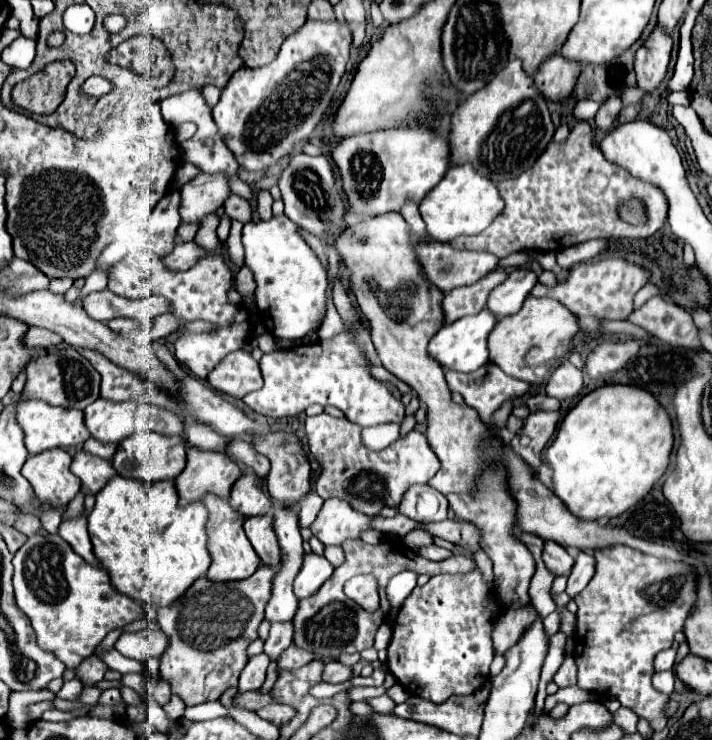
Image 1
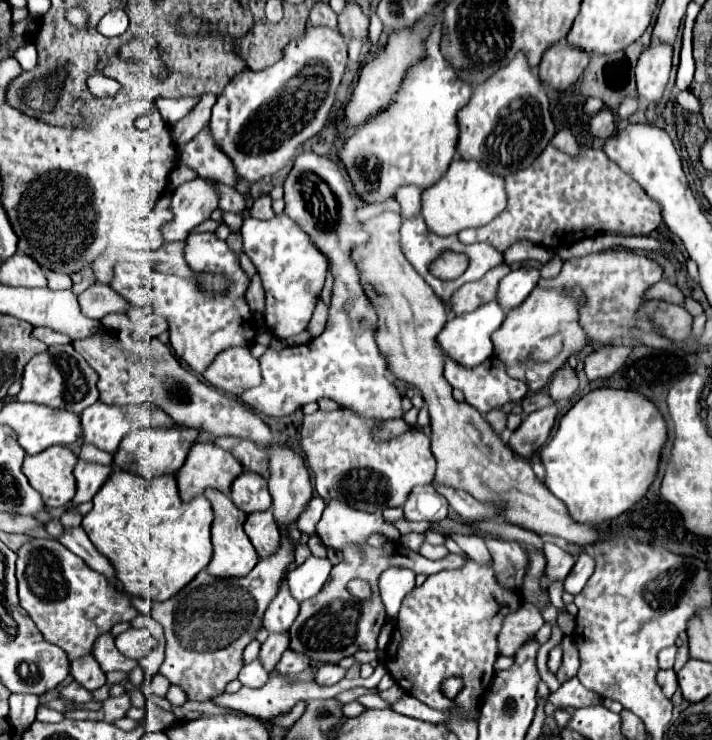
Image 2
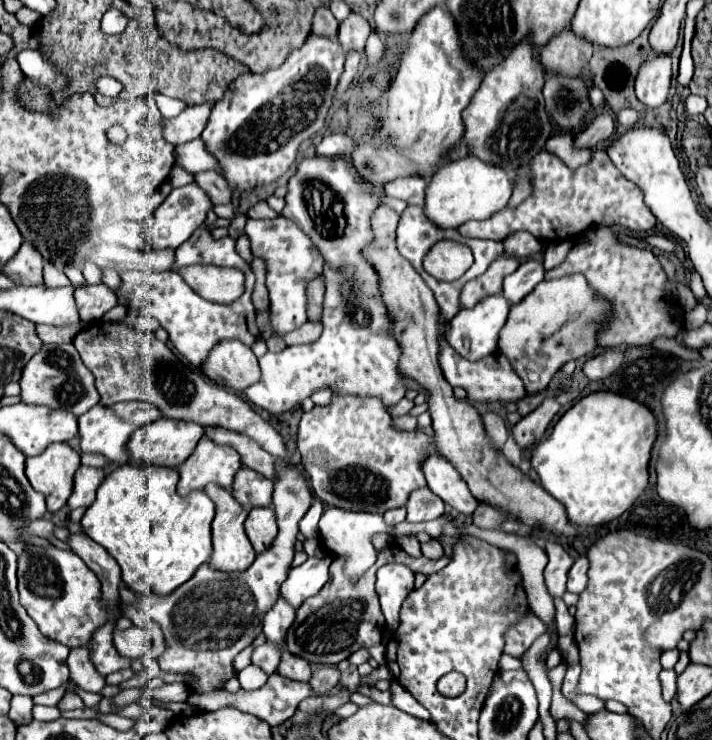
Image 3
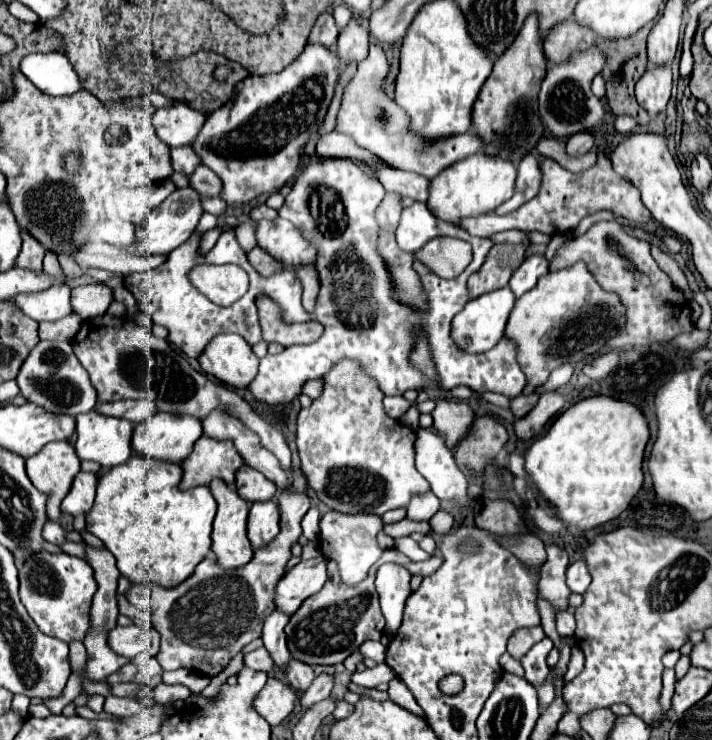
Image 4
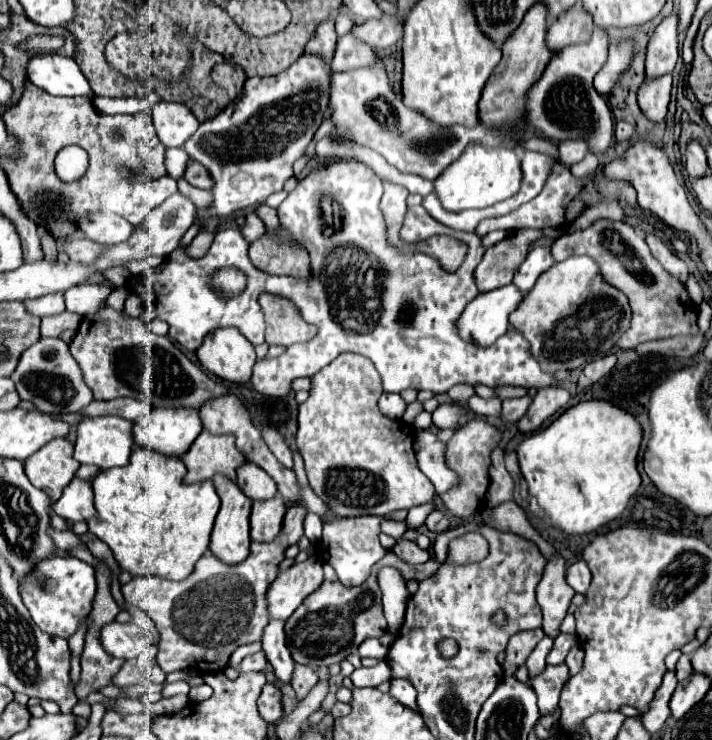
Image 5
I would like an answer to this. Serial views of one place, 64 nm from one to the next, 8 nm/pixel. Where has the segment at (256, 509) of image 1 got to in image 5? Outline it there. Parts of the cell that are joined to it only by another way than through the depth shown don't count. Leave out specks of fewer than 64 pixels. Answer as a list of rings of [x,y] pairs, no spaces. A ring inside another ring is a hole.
[[[246,462],[238,468],[238,486],[252,500],[266,500],[276,496],[276,482],[258,464]]]

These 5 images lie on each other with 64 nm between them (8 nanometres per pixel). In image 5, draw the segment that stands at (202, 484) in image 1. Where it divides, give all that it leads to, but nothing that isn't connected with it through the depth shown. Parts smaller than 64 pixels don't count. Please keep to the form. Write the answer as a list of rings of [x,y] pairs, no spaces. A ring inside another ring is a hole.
[[[202,430],[200,436],[192,442],[190,450],[182,456],[188,474],[184,482],[200,482],[212,478],[216,472],[226,474],[230,480],[236,480],[236,468],[246,462],[244,454],[236,448],[232,434],[210,434]]]

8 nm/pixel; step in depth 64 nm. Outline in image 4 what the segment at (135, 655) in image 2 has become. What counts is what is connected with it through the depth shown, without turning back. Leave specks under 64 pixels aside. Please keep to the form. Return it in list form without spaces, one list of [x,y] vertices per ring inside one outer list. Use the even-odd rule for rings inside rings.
[[[136,624],[130,626],[116,626],[108,632],[108,646],[124,658],[134,658],[140,652],[148,650],[150,636]]]

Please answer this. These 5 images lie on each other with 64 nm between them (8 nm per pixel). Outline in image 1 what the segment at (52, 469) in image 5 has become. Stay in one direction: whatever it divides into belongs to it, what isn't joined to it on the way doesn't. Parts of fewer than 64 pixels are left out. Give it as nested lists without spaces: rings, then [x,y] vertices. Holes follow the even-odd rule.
[[[52,448],[28,456],[22,474],[32,484],[38,500],[52,508],[66,508],[80,492],[80,480],[70,472],[72,456],[62,448]]]

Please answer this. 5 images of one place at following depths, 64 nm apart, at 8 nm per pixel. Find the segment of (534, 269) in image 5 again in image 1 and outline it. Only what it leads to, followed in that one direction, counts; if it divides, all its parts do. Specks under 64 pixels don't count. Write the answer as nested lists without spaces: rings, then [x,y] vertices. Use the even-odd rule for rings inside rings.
[[[516,268],[500,286],[492,290],[492,296],[488,298],[488,308],[492,308],[492,312],[496,312],[498,316],[516,314],[536,282],[538,276],[532,270]]]

